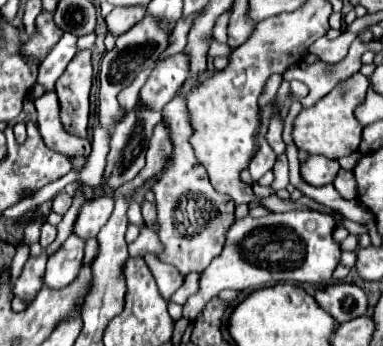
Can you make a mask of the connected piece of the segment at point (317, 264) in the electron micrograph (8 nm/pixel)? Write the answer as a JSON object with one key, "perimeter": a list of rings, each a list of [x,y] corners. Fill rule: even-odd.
{"perimeter":[[[293,210],[285,214],[271,212],[263,218],[245,216],[237,220],[227,232],[223,252],[201,272],[199,292],[189,296],[183,306],[183,316],[193,320],[193,316],[197,316],[201,308],[225,288],[247,290],[273,286],[283,280],[309,284],[329,282],[341,256],[341,248],[333,240],[333,230],[335,220],[329,214],[315,210]]]}

